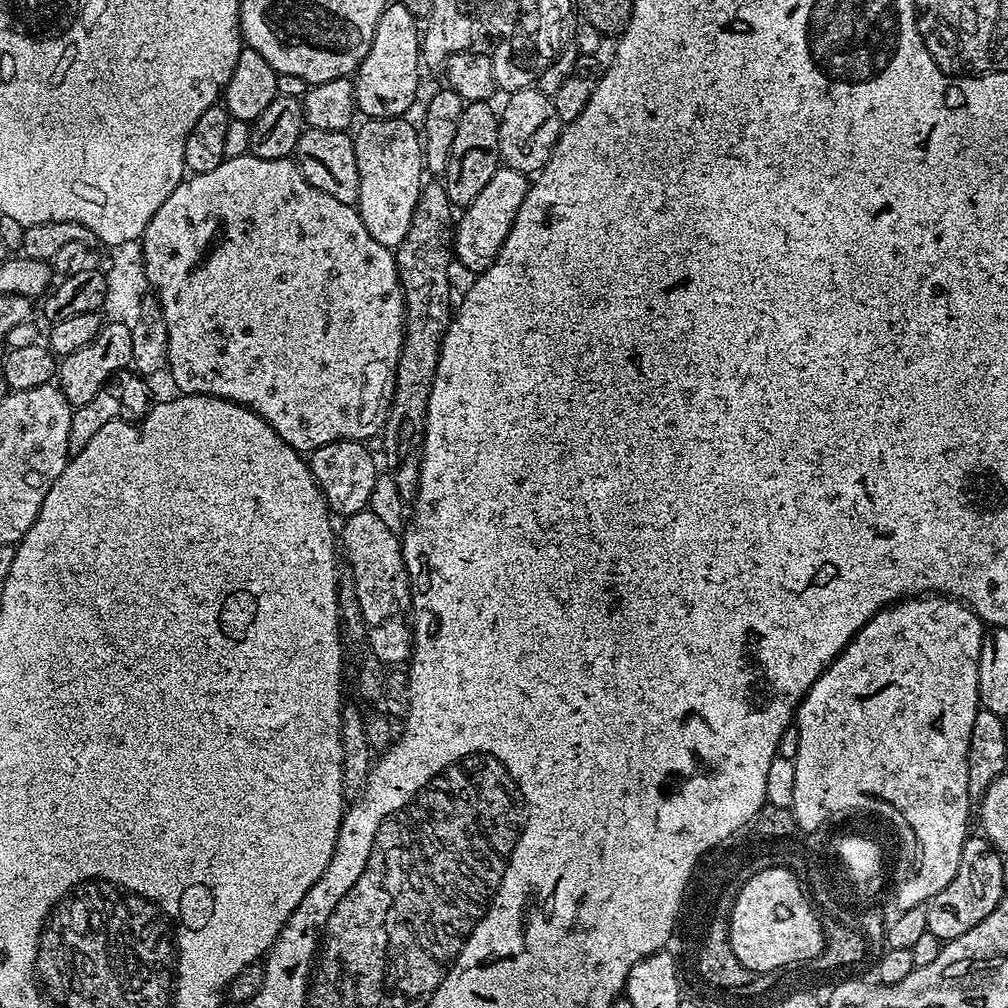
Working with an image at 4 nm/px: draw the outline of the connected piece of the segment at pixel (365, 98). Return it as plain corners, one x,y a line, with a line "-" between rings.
403,2
389,3
376,27
374,42
354,73
355,107
368,118
400,118
416,100
420,88
422,53
418,18

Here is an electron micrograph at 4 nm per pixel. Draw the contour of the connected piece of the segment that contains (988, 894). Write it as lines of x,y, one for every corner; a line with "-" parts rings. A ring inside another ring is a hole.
983,834
969,835
968,840
962,846
962,858
958,858
958,870
954,878
938,890
926,902
926,926
934,938
941,942
947,942
954,938
962,938
966,930
974,930
982,918
994,914
999,906
1000,899
1006,894
1006,886
1002,882
1002,862
1005,857
997,849
992,847

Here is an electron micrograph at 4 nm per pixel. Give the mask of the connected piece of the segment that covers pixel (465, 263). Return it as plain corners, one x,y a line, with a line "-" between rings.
507,166
496,169
494,178
486,182
482,194
474,198
474,202
459,213
458,223
454,228
454,260
471,274
485,272
498,258
498,250
502,250
502,242
506,242
506,234
516,221
518,210
528,193
529,177
525,173

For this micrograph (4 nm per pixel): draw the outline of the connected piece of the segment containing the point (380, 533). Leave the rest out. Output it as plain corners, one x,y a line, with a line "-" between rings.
367,510
355,512
343,521
344,529
338,532
342,541
342,552
346,563
354,570
354,581
357,586
358,603
361,606
362,618
365,620
366,648
377,655
385,666
404,666
412,658
412,622
409,619
412,610
412,595
408,571
402,558
401,537
385,526
378,514

